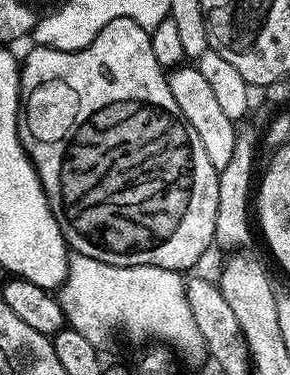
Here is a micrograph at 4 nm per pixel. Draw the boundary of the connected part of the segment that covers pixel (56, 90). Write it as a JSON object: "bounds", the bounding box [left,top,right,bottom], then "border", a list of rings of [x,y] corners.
{"bounds":[18,18,220,273],"border":[[[114,18],[114,22],[106,22],[106,26],[102,26],[102,30],[94,38],[94,42],[90,42],[90,46],[86,46],[77,52],[63,52],[62,50],[54,50],[53,48],[37,48],[29,47],[28,57],[22,60],[20,64],[20,94],[22,97],[22,111],[18,121],[20,130],[20,141],[26,150],[26,154],[32,159],[32,164],[36,168],[38,178],[42,182],[42,190],[48,199],[50,210],[54,214],[54,218],[58,222],[58,226],[62,230],[64,240],[67,242],[69,249],[77,256],[85,256],[86,258],[98,258],[98,262],[110,262],[110,266],[162,266],[166,270],[174,270],[183,273],[184,268],[192,268],[204,255],[208,252],[208,247],[213,247],[216,238],[216,215],[218,214],[218,182],[220,174],[217,168],[210,166],[210,158],[206,155],[206,149],[202,146],[202,141],[198,138],[198,130],[194,130],[194,126],[190,126],[190,122],[186,118],[186,114],[182,114],[182,109],[178,107],[178,102],[174,102],[174,94],[170,94],[170,86],[165,69],[160,67],[158,58],[154,58],[154,46],[152,45],[152,37],[149,29],[138,26],[138,22],[134,22],[130,18]]]}

